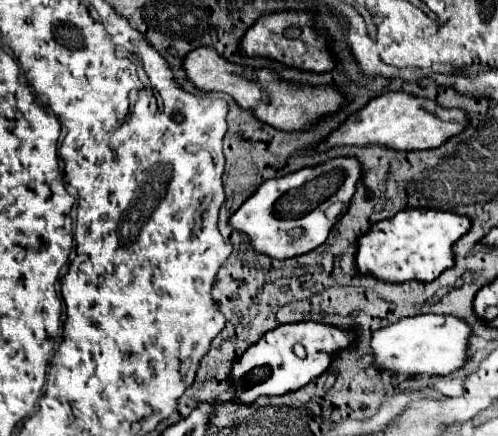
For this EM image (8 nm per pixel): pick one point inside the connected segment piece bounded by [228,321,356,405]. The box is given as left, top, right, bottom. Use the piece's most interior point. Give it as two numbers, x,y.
276,348

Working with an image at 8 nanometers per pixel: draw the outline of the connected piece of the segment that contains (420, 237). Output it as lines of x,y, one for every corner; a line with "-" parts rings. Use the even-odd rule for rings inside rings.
404,209
396,213
392,219
378,221
366,235
356,241
356,269
362,275
372,275
384,283
406,283
406,281
432,281
444,269
454,265
452,245
470,229
470,219
460,217
448,211
434,211
434,209

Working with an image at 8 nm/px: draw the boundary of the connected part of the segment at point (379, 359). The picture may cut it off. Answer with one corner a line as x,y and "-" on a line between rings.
414,315
372,333
372,365
396,375
450,375
460,369
468,357
466,341
470,327
452,315

